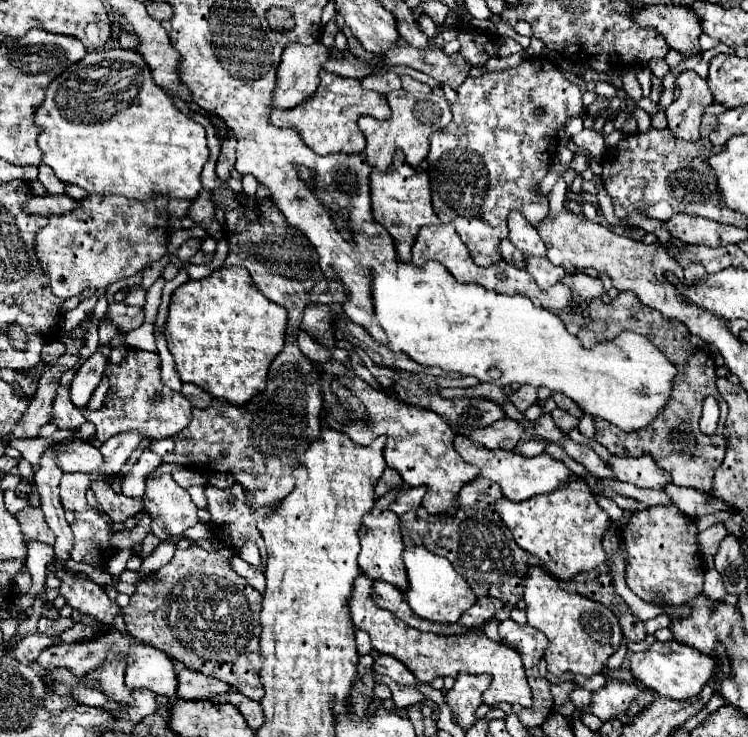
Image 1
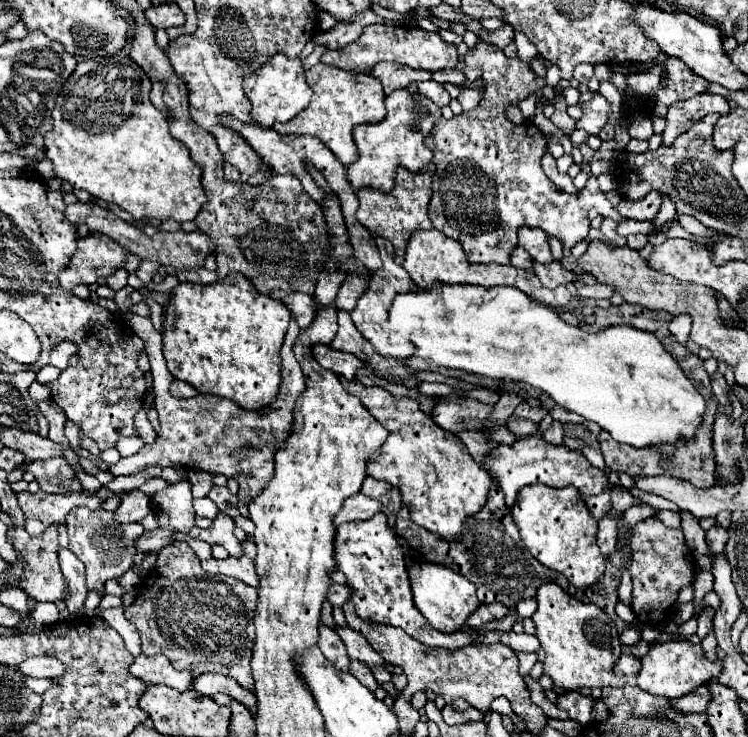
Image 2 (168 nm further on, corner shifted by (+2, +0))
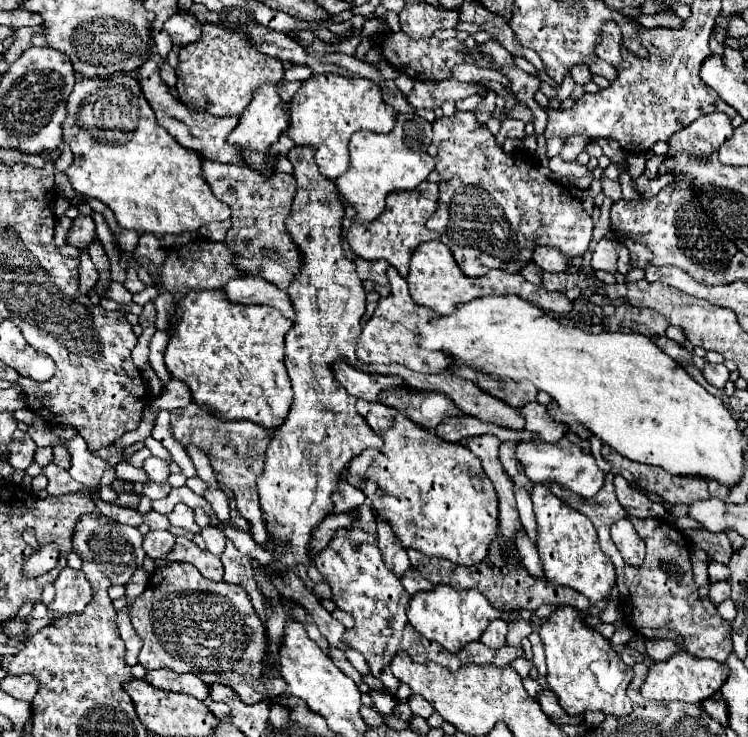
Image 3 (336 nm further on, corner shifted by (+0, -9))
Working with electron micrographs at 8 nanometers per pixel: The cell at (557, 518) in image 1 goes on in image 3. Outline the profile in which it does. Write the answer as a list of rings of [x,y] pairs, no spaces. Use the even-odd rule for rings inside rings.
[[[534,486],[532,490],[534,514],[538,522],[538,552],[544,564],[544,576],[554,586],[570,586],[584,594],[592,604],[610,598],[610,590],[616,584],[614,564],[598,546],[598,536],[592,522],[550,494],[546,486]]]

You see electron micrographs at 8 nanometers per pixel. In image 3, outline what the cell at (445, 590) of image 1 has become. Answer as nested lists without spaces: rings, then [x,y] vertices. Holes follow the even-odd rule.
[[[438,584],[434,586],[432,592],[418,592],[410,600],[410,610],[408,610],[408,620],[410,624],[428,640],[436,640],[442,644],[448,652],[460,652],[468,642],[480,640],[482,632],[486,626],[498,618],[500,612],[486,602],[478,590],[454,590],[450,586]]]

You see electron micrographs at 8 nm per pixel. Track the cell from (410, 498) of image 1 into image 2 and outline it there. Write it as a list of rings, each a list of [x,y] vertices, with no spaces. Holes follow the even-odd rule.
[[[362,493],[346,499],[344,507],[340,509],[340,513],[334,517],[336,525],[342,525],[346,521],[356,521],[356,519],[370,519],[380,511],[380,501],[378,499],[370,499]]]

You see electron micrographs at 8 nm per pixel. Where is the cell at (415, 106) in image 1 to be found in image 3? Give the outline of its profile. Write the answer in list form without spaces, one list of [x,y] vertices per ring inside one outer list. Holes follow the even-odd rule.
[[[398,116],[396,128],[390,134],[376,134],[370,130],[358,130],[350,138],[350,168],[336,178],[336,186],[346,202],[354,206],[352,224],[368,224],[384,210],[384,200],[390,192],[412,190],[422,184],[434,170],[434,158],[426,152],[432,142],[432,126],[426,120],[408,120]],[[406,126],[412,126],[406,130]],[[412,130],[412,132],[410,132]]]

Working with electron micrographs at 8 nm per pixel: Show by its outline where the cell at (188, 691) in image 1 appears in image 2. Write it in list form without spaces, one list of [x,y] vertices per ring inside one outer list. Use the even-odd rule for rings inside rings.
[[[206,673],[206,675],[198,675],[192,683],[192,689],[212,697],[216,693],[226,693],[232,699],[244,703],[252,713],[256,713],[256,697],[254,693],[250,693],[248,689],[244,689],[242,685],[238,685],[232,677],[224,677],[224,675],[216,675],[216,673]]]

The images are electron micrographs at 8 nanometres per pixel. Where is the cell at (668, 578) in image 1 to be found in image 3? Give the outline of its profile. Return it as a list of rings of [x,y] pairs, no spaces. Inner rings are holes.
[[[606,474],[606,482],[602,490],[594,498],[582,498],[570,490],[562,490],[562,486],[548,486],[552,494],[556,494],[562,502],[578,510],[580,514],[588,516],[598,532],[600,548],[602,552],[614,562],[616,574],[618,574],[618,590],[620,590],[620,606],[626,616],[626,622],[644,638],[664,638],[664,640],[676,640],[682,638],[682,648],[700,658],[712,658],[718,662],[726,662],[728,654],[732,652],[730,642],[730,622],[723,619],[717,612],[716,606],[708,597],[701,598],[698,594],[698,586],[694,582],[692,574],[692,562],[690,552],[686,546],[686,538],[678,528],[674,528],[666,520],[658,518],[634,518],[628,516],[628,512],[620,506],[616,494],[614,494],[614,474]],[[630,518],[634,524],[638,536],[646,544],[646,560],[642,566],[628,566],[622,556],[618,554],[612,538],[610,538],[610,526],[620,520]]]

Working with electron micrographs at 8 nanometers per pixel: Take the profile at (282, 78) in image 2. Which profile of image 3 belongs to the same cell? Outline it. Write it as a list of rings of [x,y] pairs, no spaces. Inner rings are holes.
[[[264,84],[264,86],[260,86],[260,92],[252,98],[250,106],[242,112],[238,126],[230,132],[230,138],[226,138],[226,140],[242,150],[242,158],[246,158],[246,164],[252,170],[270,178],[276,172],[276,162],[270,158],[270,146],[278,140],[278,136],[286,128],[288,128],[286,102],[280,100],[280,96],[276,92],[276,84]]]

